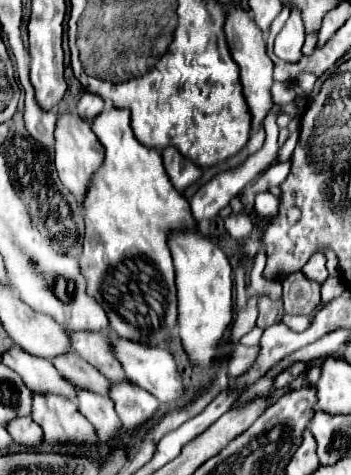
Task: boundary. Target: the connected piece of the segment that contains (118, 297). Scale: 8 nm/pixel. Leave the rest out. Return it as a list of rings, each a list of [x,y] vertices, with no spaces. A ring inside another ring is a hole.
[[[108,108],[94,118],[92,130],[106,148],[106,158],[102,168],[94,174],[90,192],[84,200],[84,252],[80,256],[82,272],[86,272],[88,292],[94,296],[106,314],[110,316],[110,328],[124,340],[142,342],[146,346],[160,346],[174,338],[178,330],[178,296],[174,282],[174,264],[168,246],[170,230],[196,230],[198,222],[192,216],[190,204],[184,194],[180,194],[162,164],[160,152],[140,144],[130,126],[130,110]]]

